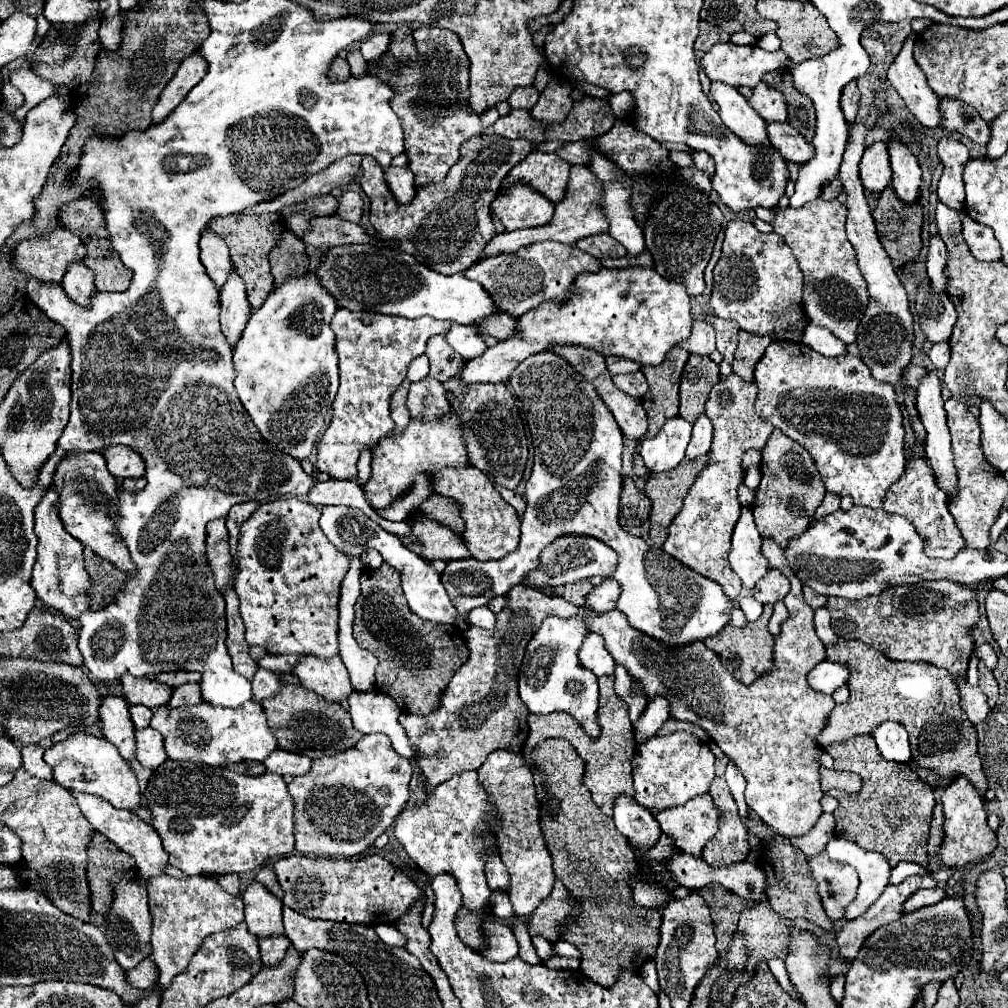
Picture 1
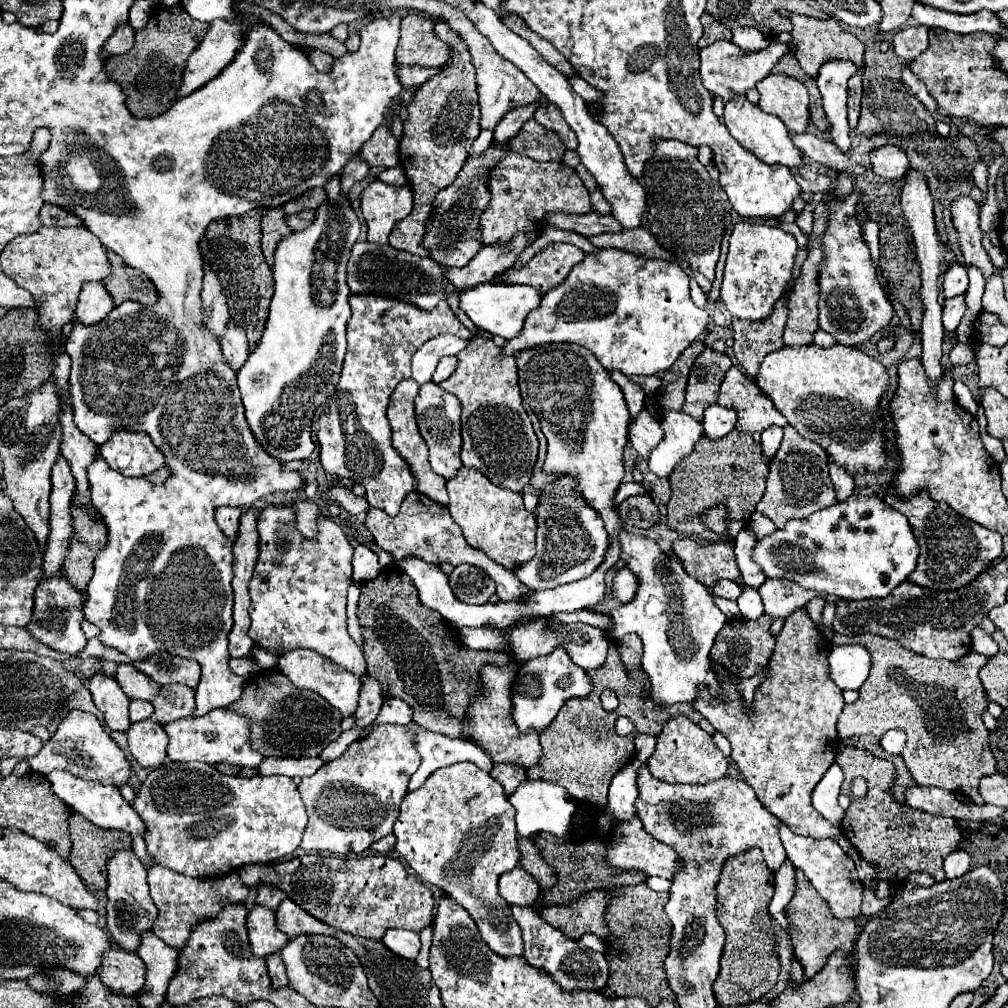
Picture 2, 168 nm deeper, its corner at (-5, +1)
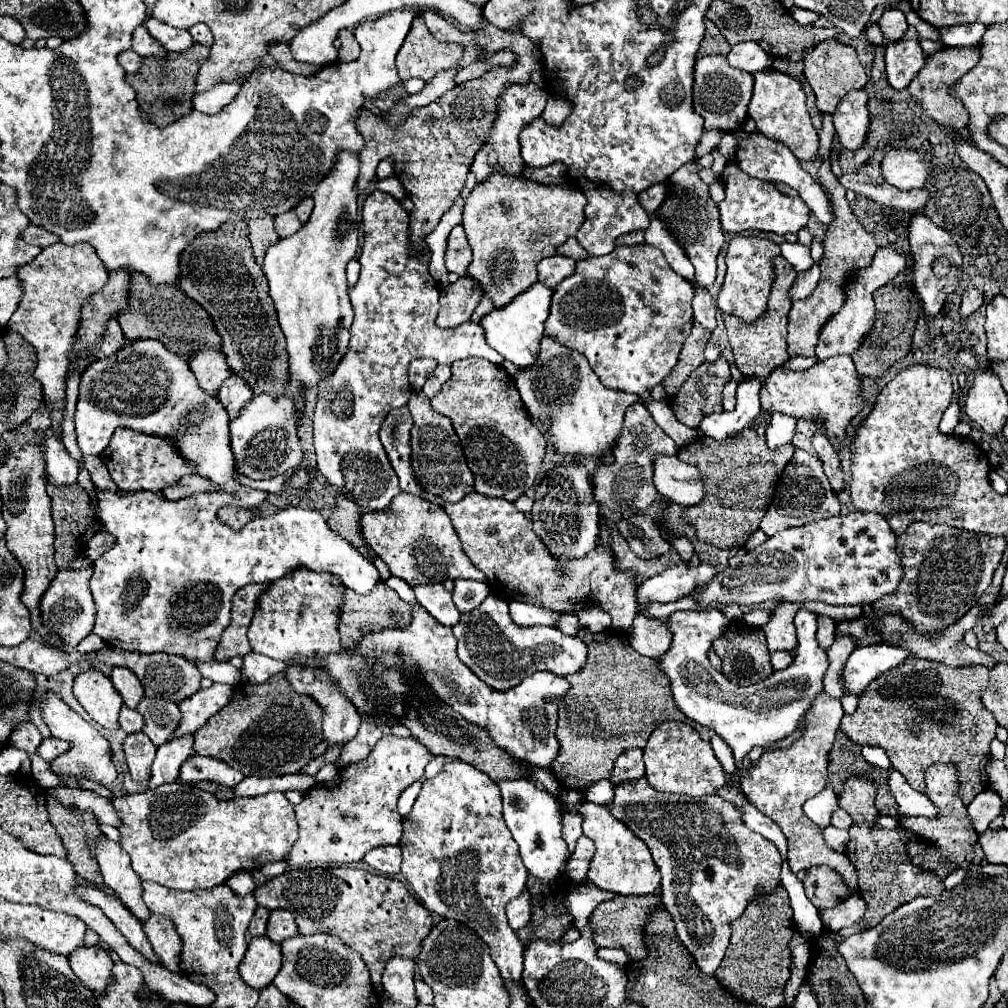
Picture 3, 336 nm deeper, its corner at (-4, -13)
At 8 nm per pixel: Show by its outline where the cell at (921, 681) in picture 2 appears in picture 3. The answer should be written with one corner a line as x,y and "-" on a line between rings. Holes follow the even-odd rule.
909,656
899,666
883,672
871,686
865,690
863,698
859,698
857,712
851,716
843,716
841,730
843,734
853,740
855,744
863,746
881,746
897,772
905,776
909,786
917,792
925,790
925,772
933,764
953,764
957,768
959,788
957,796
965,806
971,804
971,800
987,788
987,774
985,764
991,758
989,756
989,744
995,738
997,720
985,710
981,702
981,694
989,684
989,668
985,666
967,666
967,668
947,668
939,662
921,660
915,656

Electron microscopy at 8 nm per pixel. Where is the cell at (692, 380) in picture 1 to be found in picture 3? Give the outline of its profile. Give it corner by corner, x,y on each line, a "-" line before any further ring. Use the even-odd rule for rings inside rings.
723,358
717,362
703,362
691,372
677,398
671,402
677,420
689,428
699,428
705,416
723,412
721,392
729,380
729,364

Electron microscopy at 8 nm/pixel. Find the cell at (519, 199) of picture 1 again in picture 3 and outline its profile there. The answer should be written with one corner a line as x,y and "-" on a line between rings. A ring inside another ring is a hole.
639,230
639,232
629,232
629,234
623,234
615,240
615,246
635,246
635,244
643,244
645,242
645,232

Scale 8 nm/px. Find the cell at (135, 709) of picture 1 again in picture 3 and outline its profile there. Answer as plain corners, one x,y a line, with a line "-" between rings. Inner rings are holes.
123,706
121,708
121,716
119,716
119,724
121,724
121,728
127,734
135,734
135,732
141,732
143,730
145,720
143,720
143,716
137,710
131,710
131,708

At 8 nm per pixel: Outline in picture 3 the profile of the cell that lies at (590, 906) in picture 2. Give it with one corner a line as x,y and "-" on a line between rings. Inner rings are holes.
659,892
649,896
617,896
613,900
607,900
595,908
595,912
589,918
589,928
595,940
595,946
607,946
607,948
623,948
631,960
639,960
647,956
647,950
643,946
643,922
651,910
659,906

